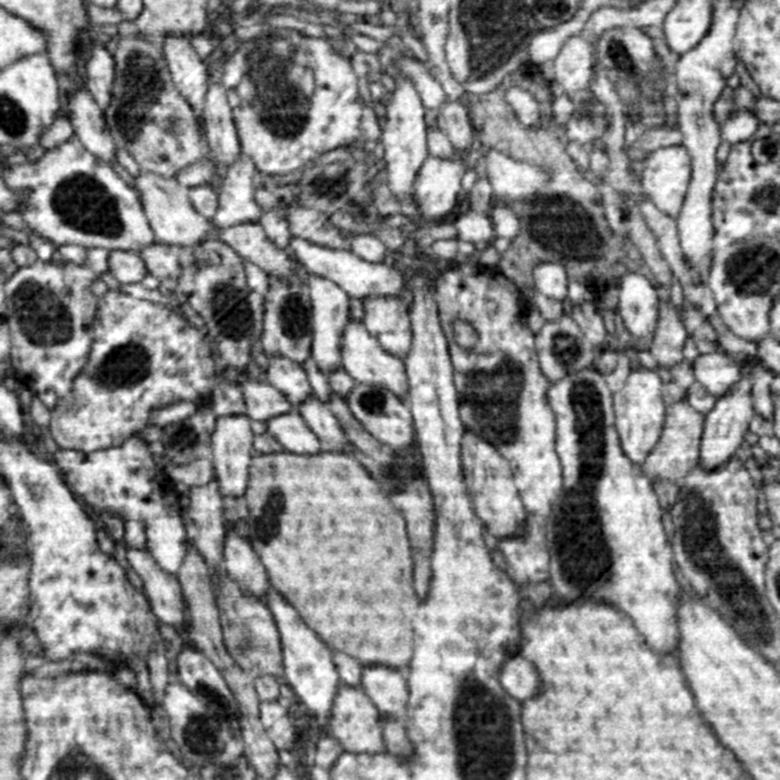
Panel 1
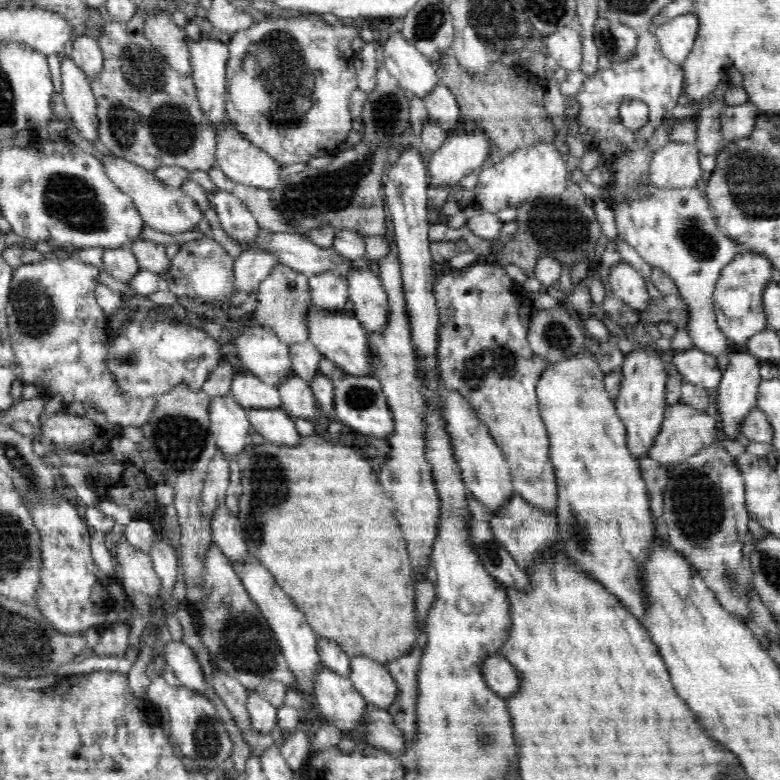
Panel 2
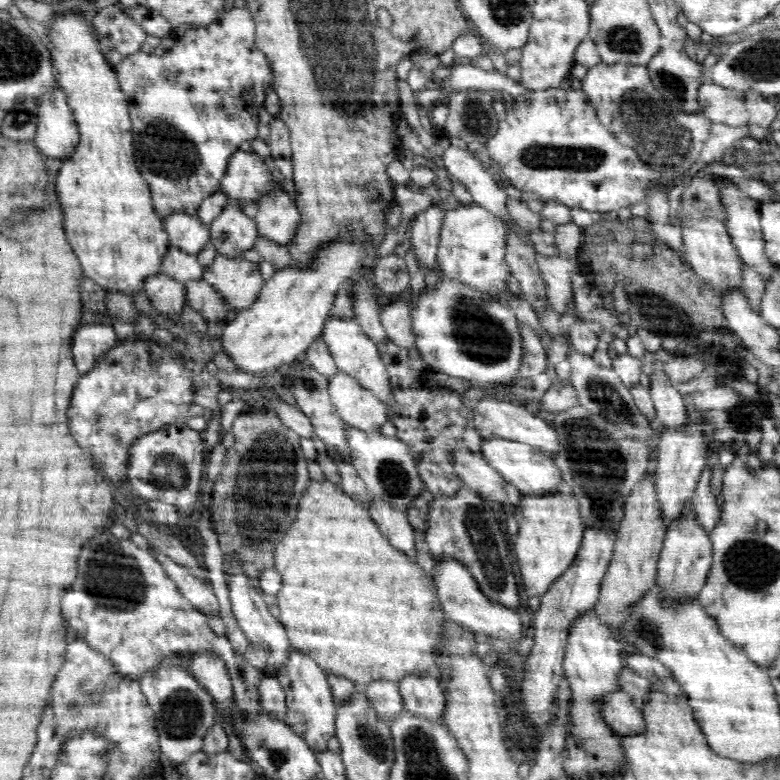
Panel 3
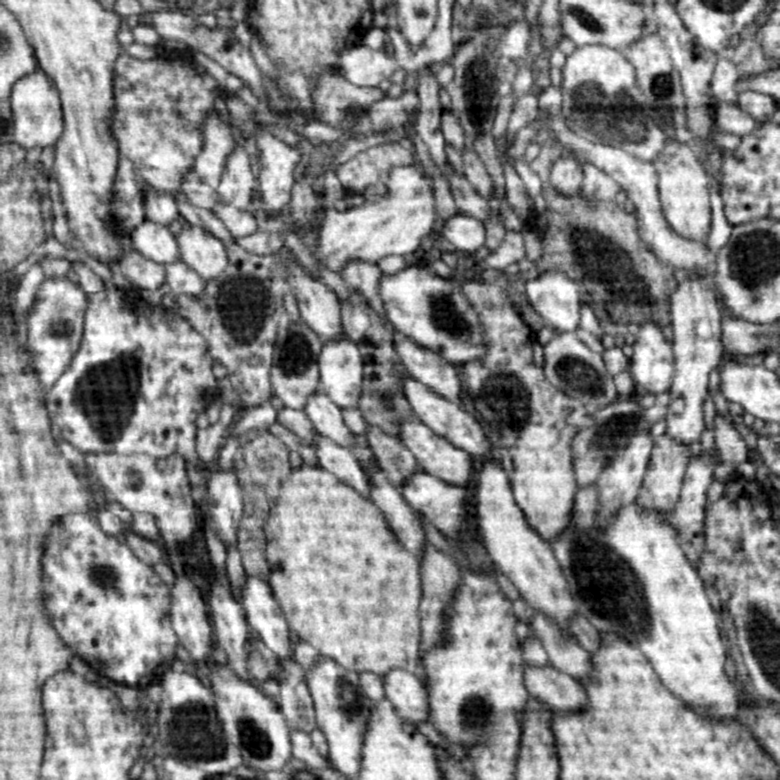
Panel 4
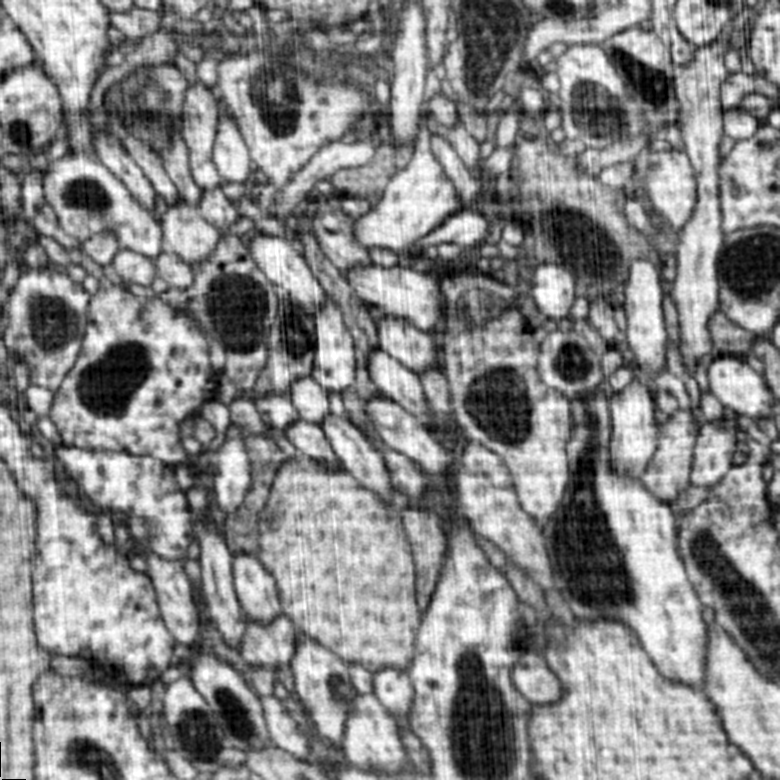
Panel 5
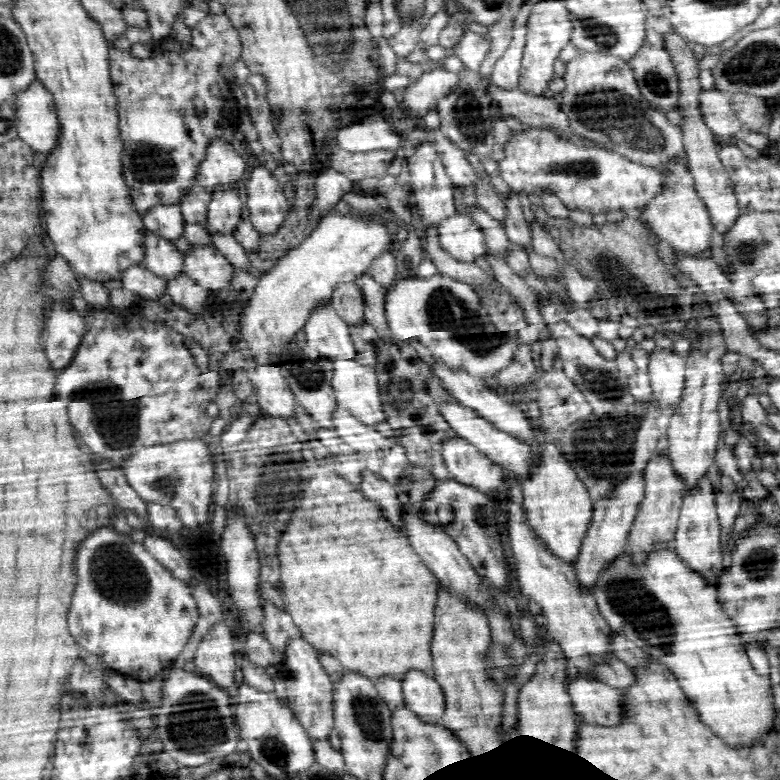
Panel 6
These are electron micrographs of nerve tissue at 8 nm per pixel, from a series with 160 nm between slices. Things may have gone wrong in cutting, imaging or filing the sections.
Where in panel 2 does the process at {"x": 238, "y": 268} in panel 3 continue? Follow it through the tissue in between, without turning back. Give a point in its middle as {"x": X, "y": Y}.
{"x": 165, "y": 207}

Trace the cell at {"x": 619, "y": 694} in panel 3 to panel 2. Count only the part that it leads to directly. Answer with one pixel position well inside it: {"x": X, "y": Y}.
{"x": 500, "y": 676}

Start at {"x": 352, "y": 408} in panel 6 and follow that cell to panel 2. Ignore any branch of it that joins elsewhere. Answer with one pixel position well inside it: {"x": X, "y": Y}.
{"x": 330, "y": 291}

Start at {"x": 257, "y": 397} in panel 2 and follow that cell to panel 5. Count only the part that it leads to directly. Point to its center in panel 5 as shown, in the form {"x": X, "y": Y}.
{"x": 279, "y": 408}

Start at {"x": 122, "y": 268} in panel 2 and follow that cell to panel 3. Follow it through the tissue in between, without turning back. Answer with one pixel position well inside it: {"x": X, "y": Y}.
{"x": 167, "y": 295}

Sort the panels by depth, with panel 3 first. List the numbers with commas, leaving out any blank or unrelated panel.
3, 6, 4, 5, 1, 2

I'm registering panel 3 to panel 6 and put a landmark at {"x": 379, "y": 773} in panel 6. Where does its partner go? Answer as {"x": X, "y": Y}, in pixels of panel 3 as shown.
{"x": 370, "y": 775}

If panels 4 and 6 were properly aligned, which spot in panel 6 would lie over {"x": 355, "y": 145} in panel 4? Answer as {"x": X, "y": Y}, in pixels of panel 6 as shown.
{"x": 346, "y": 147}

